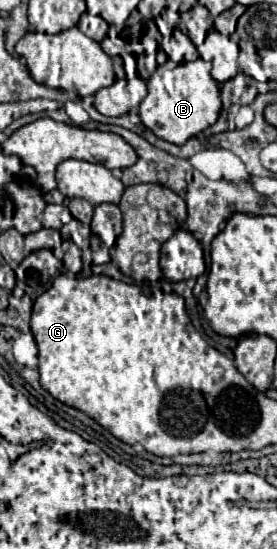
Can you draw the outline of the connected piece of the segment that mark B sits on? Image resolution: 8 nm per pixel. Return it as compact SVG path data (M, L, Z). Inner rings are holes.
M202 58L178 64L168 60L162 66L158 66L146 82L147 96L140 104L142 124L148 130L152 130L158 138L178 146L186 144L188 138L212 126L220 116L222 100L220 86L210 76L210 68L212 66L208 66L208 62L204 62Z

